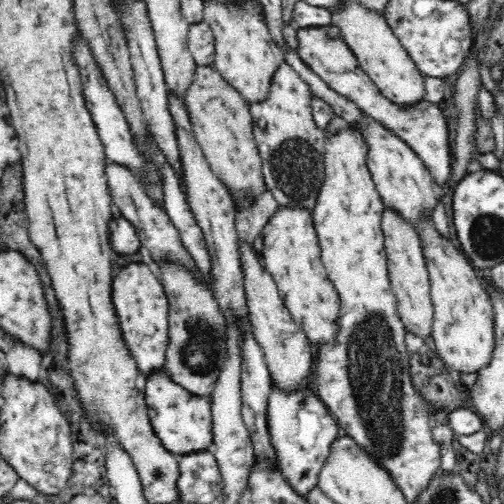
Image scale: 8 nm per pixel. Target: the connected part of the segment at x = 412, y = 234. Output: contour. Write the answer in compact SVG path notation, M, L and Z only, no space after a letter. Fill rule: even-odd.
M384 208L380 226L384 233L389 279L397 300L397 311L407 332L421 336L423 339L428 338L432 335L434 305L430 298L430 277L428 277L419 234L407 220L391 208Z

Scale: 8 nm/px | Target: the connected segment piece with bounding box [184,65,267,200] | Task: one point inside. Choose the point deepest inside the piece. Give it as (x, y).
(222, 124)

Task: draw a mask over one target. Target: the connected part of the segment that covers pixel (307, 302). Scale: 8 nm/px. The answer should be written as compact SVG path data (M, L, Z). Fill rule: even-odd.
M279 206L260 234L263 237L264 268L273 276L280 298L296 325L312 344L334 342L339 330L340 297L321 261L312 210Z

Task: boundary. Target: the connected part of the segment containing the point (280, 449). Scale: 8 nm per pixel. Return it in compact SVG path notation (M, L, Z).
M272 382L272 392L268 398L268 434L279 462L282 476L300 496L317 486L319 472L331 451L331 444L338 438L338 427L335 417L330 415L329 408L310 388L298 392L285 392Z

